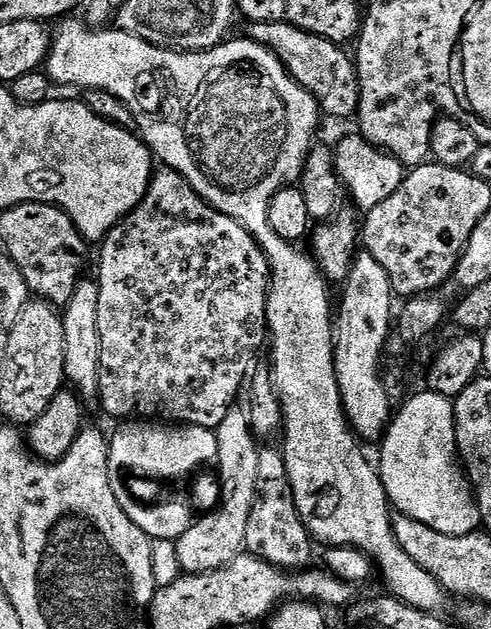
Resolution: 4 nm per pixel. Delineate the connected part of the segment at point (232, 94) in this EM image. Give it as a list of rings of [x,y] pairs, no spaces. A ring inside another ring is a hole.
[[[77,16],[66,17],[58,26],[61,27],[55,30],[55,37],[50,41],[49,56],[45,59],[43,67],[44,73],[49,75],[50,83],[57,85],[58,82],[61,86],[73,85],[91,90],[106,90],[119,100],[123,100],[125,107],[133,113],[133,120],[140,137],[143,139],[145,145],[153,151],[156,161],[164,164],[168,169],[182,174],[191,184],[194,192],[203,201],[215,207],[219,212],[231,216],[243,228],[247,228],[247,232],[252,234],[254,240],[261,245],[261,250],[269,262],[269,299],[267,300],[265,325],[268,334],[268,350],[270,349],[269,354],[273,357],[271,377],[273,379],[273,386],[277,389],[277,397],[281,399],[283,435],[285,434],[283,453],[285,463],[287,464],[287,476],[291,480],[291,492],[295,492],[295,508],[299,508],[299,516],[303,520],[305,527],[309,529],[310,535],[318,543],[326,542],[324,544],[326,547],[353,546],[356,550],[362,550],[364,554],[369,555],[373,559],[379,574],[381,570],[382,576],[385,577],[385,582],[389,585],[388,593],[392,597],[403,600],[420,610],[444,611],[445,598],[447,599],[445,589],[438,584],[435,576],[431,576],[431,572],[419,568],[419,564],[415,564],[415,560],[411,560],[411,556],[407,556],[407,552],[403,552],[403,548],[399,548],[399,544],[395,540],[391,517],[391,503],[385,491],[385,486],[381,483],[378,467],[374,463],[372,466],[369,463],[368,456],[361,451],[362,443],[359,441],[357,435],[354,434],[353,427],[349,425],[349,417],[345,414],[344,404],[341,403],[339,380],[337,379],[335,360],[333,359],[335,310],[334,307],[333,310],[329,307],[330,283],[327,281],[325,275],[321,273],[320,266],[317,265],[316,261],[306,251],[305,255],[303,251],[297,250],[301,248],[298,248],[294,243],[275,236],[275,232],[269,223],[269,205],[275,196],[275,192],[279,192],[282,186],[296,183],[300,179],[301,170],[304,168],[308,154],[315,146],[315,139],[313,140],[313,137],[317,134],[317,118],[319,119],[319,107],[316,100],[296,80],[289,77],[288,73],[281,72],[278,78],[272,78],[271,75],[265,74],[265,62],[261,57],[266,57],[267,51],[264,46],[261,46],[248,36],[242,36],[238,42],[226,40],[220,46],[212,46],[209,50],[191,50],[186,52],[183,50],[170,50],[164,46],[156,46],[139,36],[128,34],[126,30],[120,28],[94,28]]]

